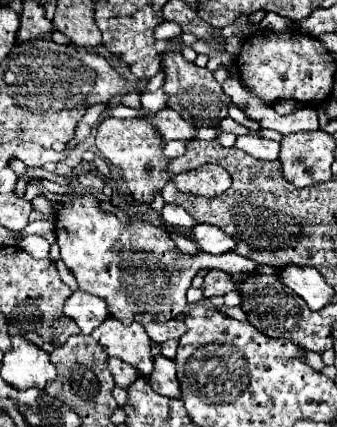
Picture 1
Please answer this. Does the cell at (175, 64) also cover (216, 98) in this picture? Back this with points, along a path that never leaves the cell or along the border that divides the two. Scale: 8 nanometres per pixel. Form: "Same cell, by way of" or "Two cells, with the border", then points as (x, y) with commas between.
Same cell, by way of (196, 80)

